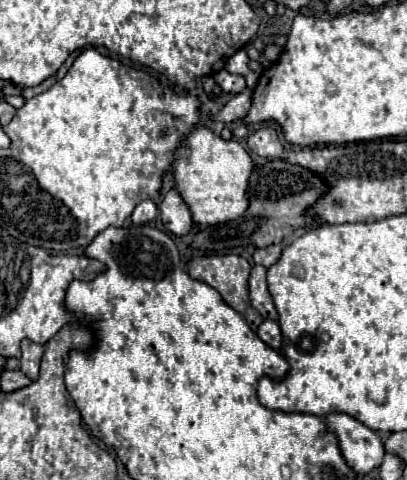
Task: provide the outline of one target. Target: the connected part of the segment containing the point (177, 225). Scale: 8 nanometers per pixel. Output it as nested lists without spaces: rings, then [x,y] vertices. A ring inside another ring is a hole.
[[[170,190],[164,196],[164,202],[160,204],[160,214],[166,230],[174,236],[186,236],[192,228],[192,218],[190,210],[184,204],[184,200],[178,196],[176,190]]]

